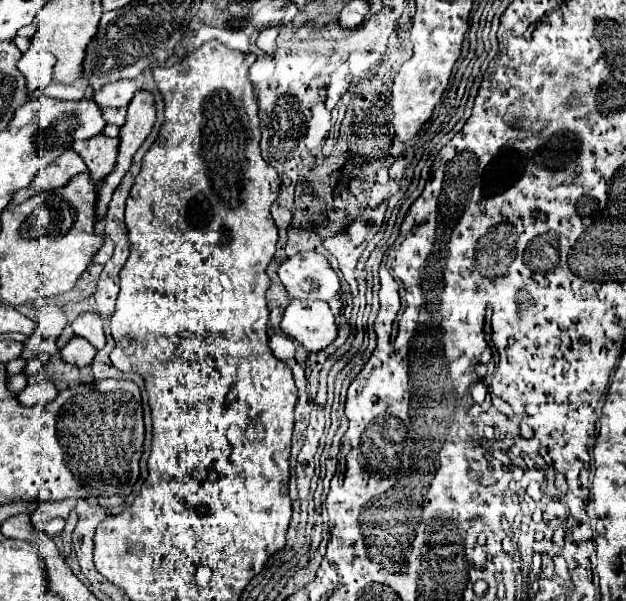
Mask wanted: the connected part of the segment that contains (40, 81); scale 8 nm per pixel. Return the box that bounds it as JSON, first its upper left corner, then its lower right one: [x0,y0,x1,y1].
[17,45,55,91]

